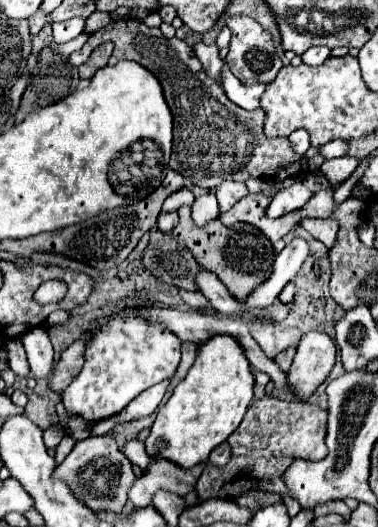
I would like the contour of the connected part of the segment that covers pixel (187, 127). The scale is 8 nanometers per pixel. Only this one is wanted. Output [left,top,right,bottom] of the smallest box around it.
[68,20,302,188]

